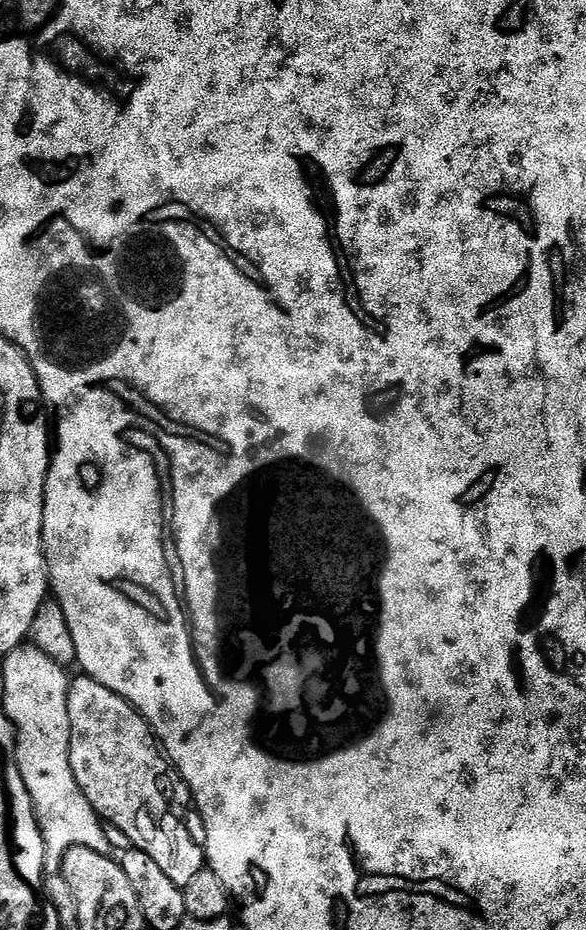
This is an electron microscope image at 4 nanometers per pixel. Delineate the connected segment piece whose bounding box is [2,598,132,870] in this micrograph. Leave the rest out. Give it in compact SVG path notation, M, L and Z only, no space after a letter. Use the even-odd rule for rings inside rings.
M45 599L38 610L30 640L41 649L21 646L3 657L6 694L2 697L2 711L8 715L16 733L16 765L22 774L22 782L26 782L42 830L44 867L59 869L60 861L74 846L86 846L105 854L129 852L132 848L130 838L114 825L102 823L78 786L70 766L70 675L60 664L76 664L76 647L74 634L70 634L70 622L66 622L66 614L62 614L62 606L55 599Z

